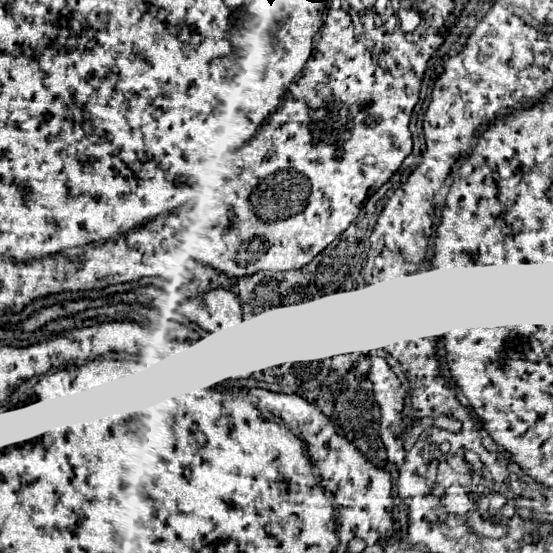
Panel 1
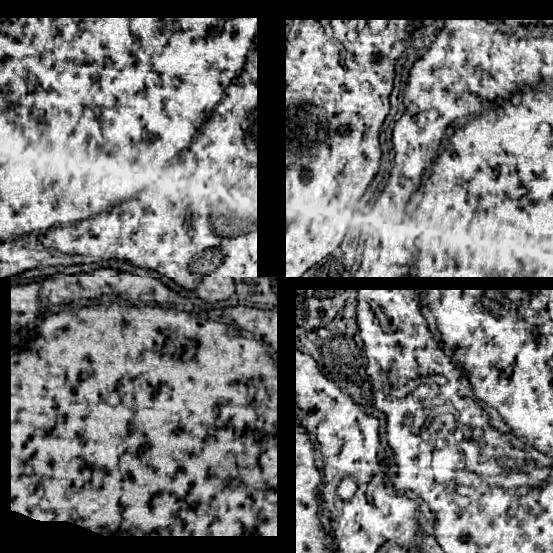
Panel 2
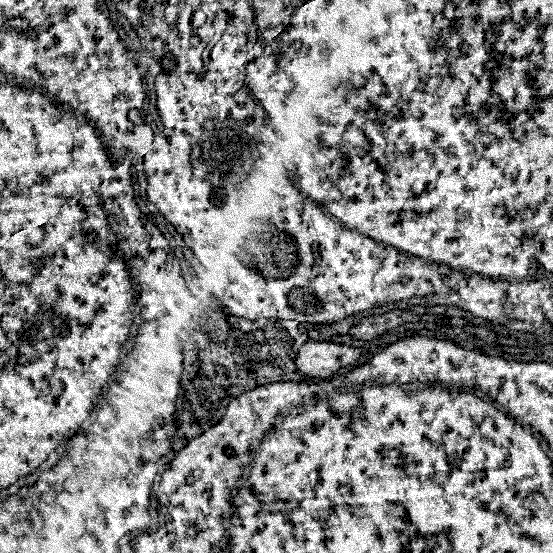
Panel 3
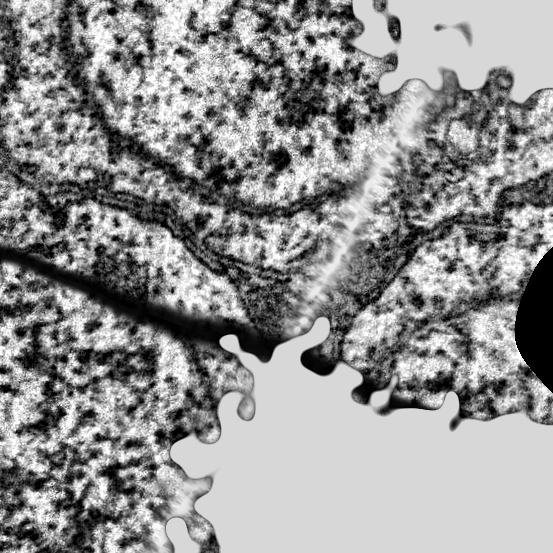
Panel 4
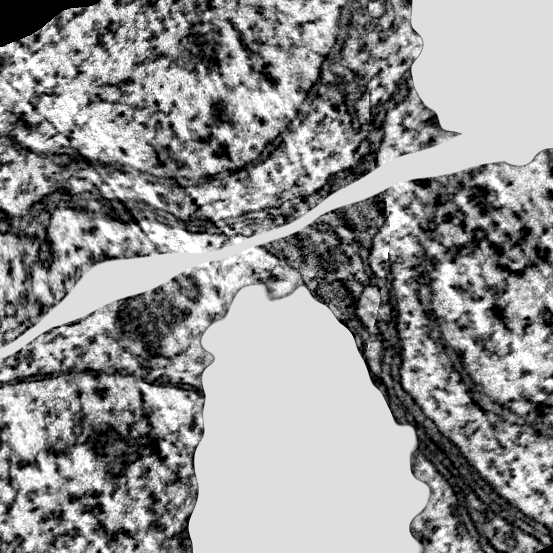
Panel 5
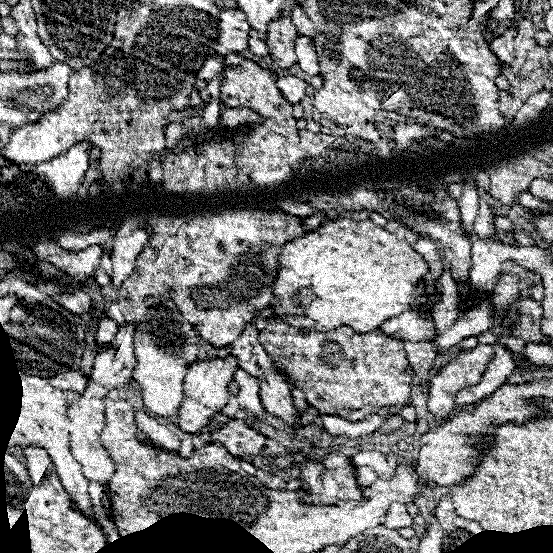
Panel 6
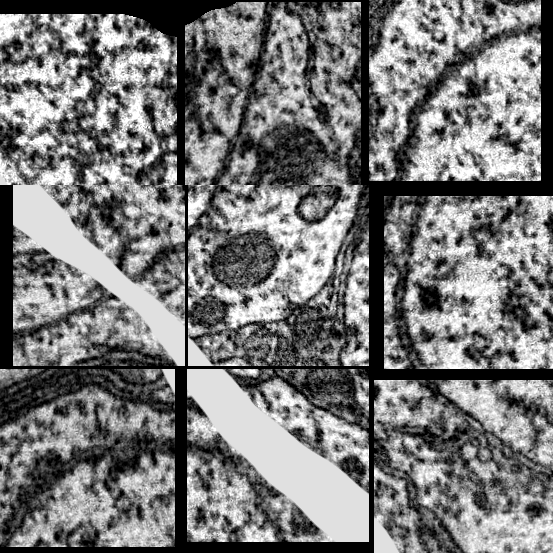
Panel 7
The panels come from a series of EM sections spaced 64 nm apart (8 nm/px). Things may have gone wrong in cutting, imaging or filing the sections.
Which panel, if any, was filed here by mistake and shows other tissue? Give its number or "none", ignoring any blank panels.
6

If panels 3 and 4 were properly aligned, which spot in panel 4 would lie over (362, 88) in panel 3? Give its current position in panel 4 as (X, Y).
(53, 398)

